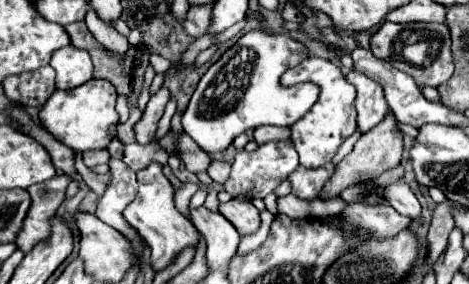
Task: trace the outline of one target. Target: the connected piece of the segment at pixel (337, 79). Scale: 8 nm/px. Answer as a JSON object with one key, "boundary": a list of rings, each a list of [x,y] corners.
{"boundary":[[[308,57],[300,65],[296,65],[294,69],[288,69],[281,76],[280,81],[283,86],[309,81],[320,87],[320,97],[314,103],[314,107],[302,119],[298,119],[290,129],[292,129],[292,139],[294,139],[296,151],[300,155],[300,165],[310,167],[310,169],[326,165],[336,155],[340,143],[356,131],[356,109],[354,109],[356,93],[354,93],[354,87],[344,79],[340,69],[332,61],[326,61],[320,57]]]}

